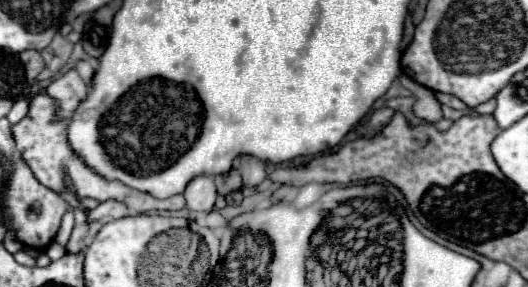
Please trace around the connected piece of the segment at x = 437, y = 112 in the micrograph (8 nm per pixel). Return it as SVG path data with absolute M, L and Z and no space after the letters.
M401 74L399 80L401 80L401 84L403 84L407 90L413 92L413 96L415 96L415 106L413 106L413 110L415 110L415 114L417 114L419 118L423 118L425 122L431 122L431 124L443 118L441 102L435 98L435 94L433 94L429 88L417 84L415 80L411 80L411 78L405 76L405 74Z

